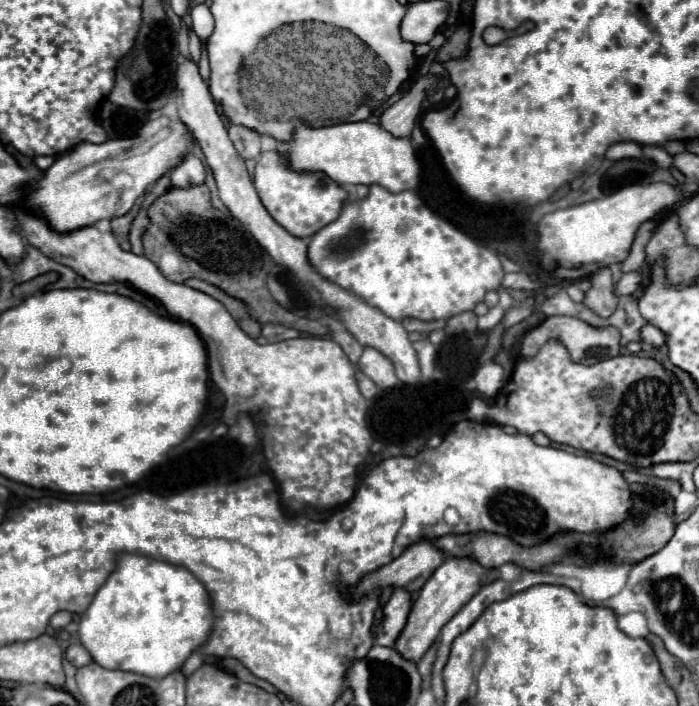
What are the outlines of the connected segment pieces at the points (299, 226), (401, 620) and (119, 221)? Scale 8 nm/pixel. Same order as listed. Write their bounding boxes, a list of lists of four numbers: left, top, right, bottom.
[[254,151,348,239],[376,587,412,647],[112,207,138,237]]

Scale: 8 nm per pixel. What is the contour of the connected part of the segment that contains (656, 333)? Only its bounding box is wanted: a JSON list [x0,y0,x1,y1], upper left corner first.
[642,325,666,347]

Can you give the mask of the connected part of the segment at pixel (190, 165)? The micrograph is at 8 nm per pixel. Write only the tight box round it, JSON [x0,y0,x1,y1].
[170,153,206,189]

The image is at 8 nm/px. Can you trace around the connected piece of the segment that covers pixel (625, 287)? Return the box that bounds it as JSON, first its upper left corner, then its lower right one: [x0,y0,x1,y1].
[614,271,642,297]

